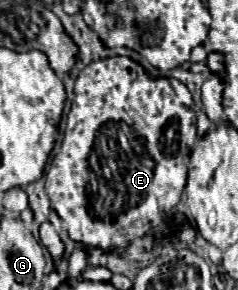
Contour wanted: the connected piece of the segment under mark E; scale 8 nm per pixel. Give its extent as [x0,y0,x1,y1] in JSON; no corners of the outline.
[45,57,195,249]

